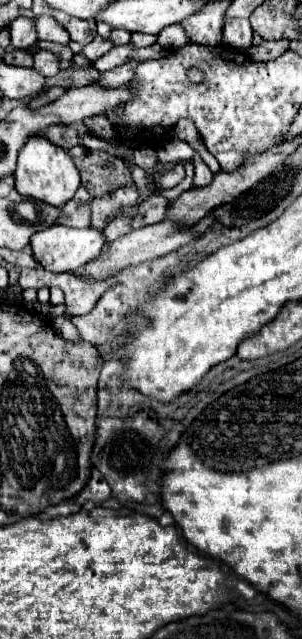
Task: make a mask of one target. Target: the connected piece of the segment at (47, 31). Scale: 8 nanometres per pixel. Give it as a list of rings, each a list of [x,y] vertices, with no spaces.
[[[52,16],[36,18],[36,30],[38,30],[38,40],[48,40],[48,42],[56,42],[56,44],[70,42],[70,34]]]

